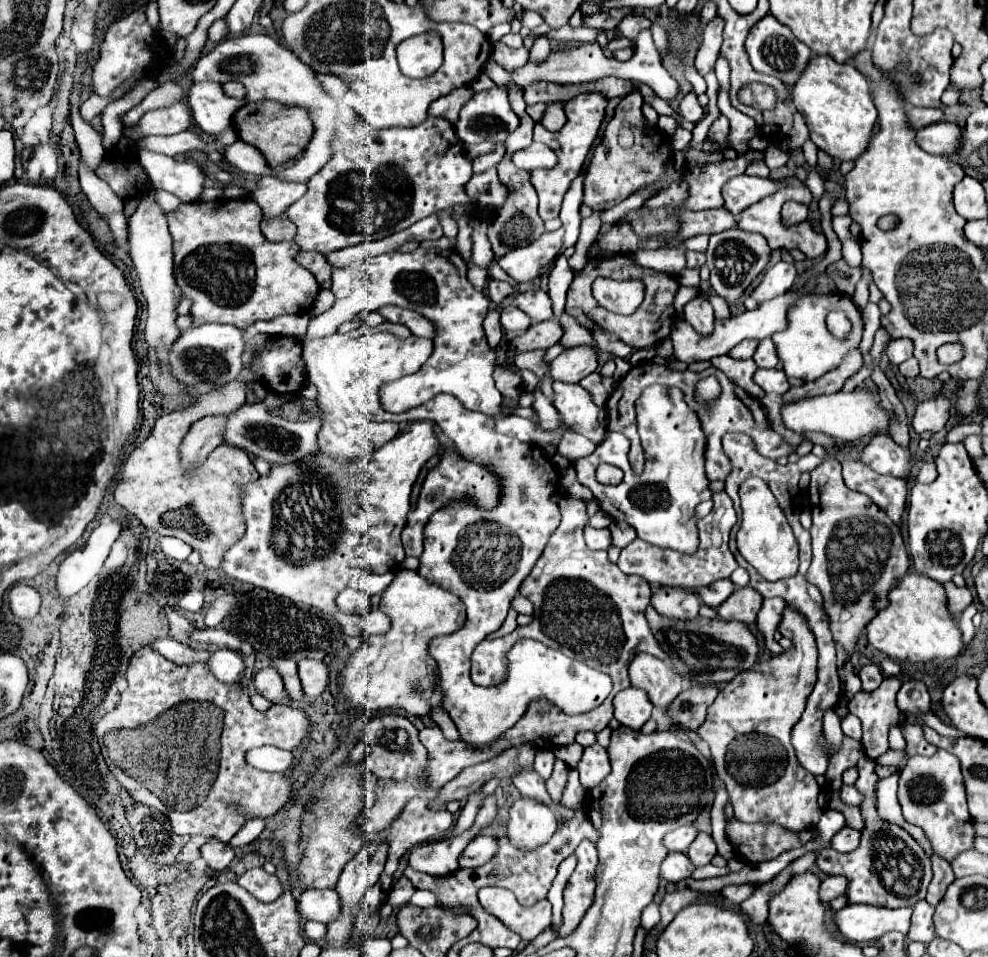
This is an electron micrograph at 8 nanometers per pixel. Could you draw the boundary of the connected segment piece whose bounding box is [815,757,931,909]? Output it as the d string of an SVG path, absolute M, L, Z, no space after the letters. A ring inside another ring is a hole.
M861 757L857 767L859 767L859 779L855 781L855 787L863 795L863 803L859 807L865 821L859 849L851 853L823 849L817 853L815 867L825 875L845 875L849 879L849 885L845 891L849 905L867 903L867 905L877 905L885 909L913 907L917 901L925 899L927 885L931 879L931 859L927 857L923 847L903 827L891 825L879 817L877 797L875 797L879 777L875 775L875 761L869 757ZM881 847L893 847L893 857L887 857L885 853L881 853Z

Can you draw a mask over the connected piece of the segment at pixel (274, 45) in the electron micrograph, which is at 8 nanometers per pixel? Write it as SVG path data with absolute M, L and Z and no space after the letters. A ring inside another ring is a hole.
M241 35L241 37L229 37L217 43L217 47L199 57L195 69L191 69L191 81L193 83L203 83L203 81L213 81L213 83L227 83L227 81L239 81L247 89L247 99L253 101L265 101L273 99L283 105L299 105L307 107L311 113L314 124L314 135L303 153L303 157L285 167L277 169L273 175L285 181L297 181L305 183L309 177L313 177L327 161L331 155L331 141L337 137L337 129L343 125L351 125L357 117L361 117L347 99L347 91L339 97L329 97L321 85L315 79L315 73L309 65L301 63L289 49L285 49L281 43L267 35Z

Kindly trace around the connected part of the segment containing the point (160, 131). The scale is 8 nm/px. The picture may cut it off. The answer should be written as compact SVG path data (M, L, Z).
M177 101L169 107L147 111L133 129L125 131L125 135L129 139L137 139L143 135L175 135L187 131L191 123L191 109L187 101Z

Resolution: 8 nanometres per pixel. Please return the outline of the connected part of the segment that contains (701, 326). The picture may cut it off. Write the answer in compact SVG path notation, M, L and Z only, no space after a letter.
M697 295L684 306L683 319L689 321L699 333L709 333L713 329L713 307L707 299Z

